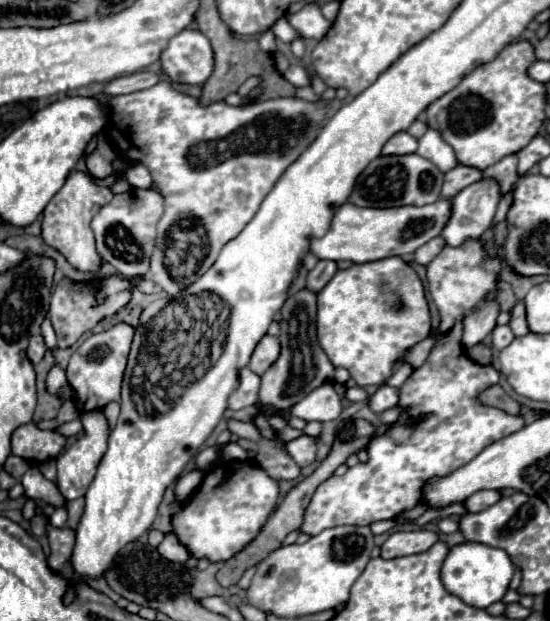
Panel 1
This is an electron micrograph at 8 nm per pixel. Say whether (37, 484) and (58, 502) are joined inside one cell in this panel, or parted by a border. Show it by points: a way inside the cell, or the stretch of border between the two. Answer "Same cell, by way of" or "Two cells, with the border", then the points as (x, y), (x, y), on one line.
Same cell, by way of (48, 494)

